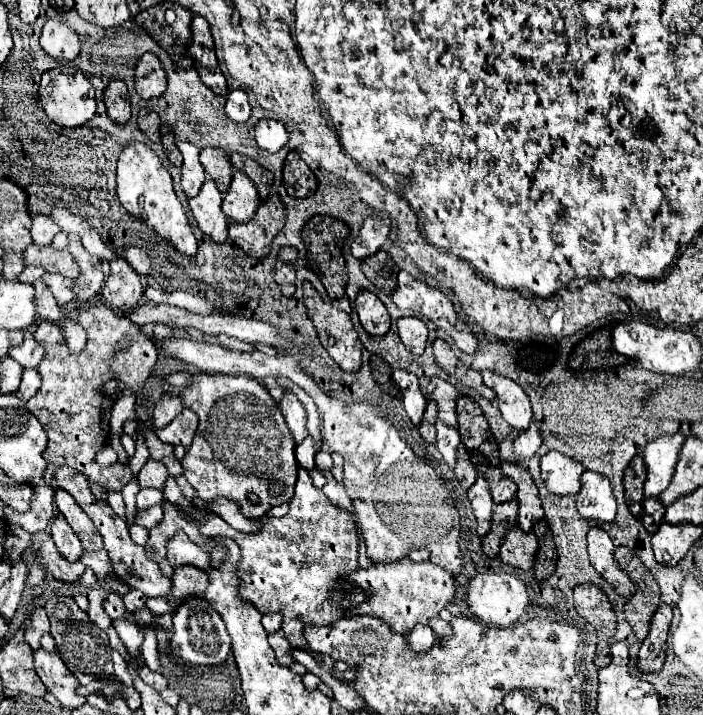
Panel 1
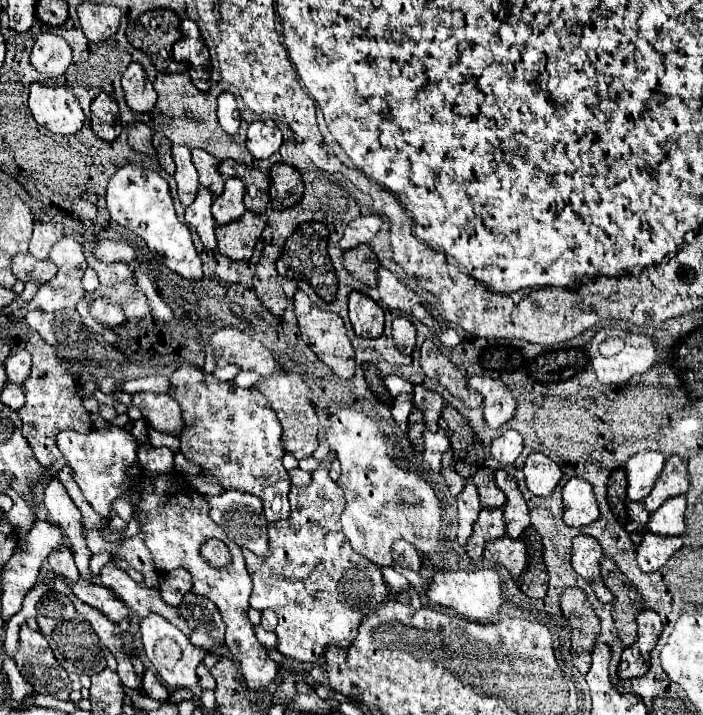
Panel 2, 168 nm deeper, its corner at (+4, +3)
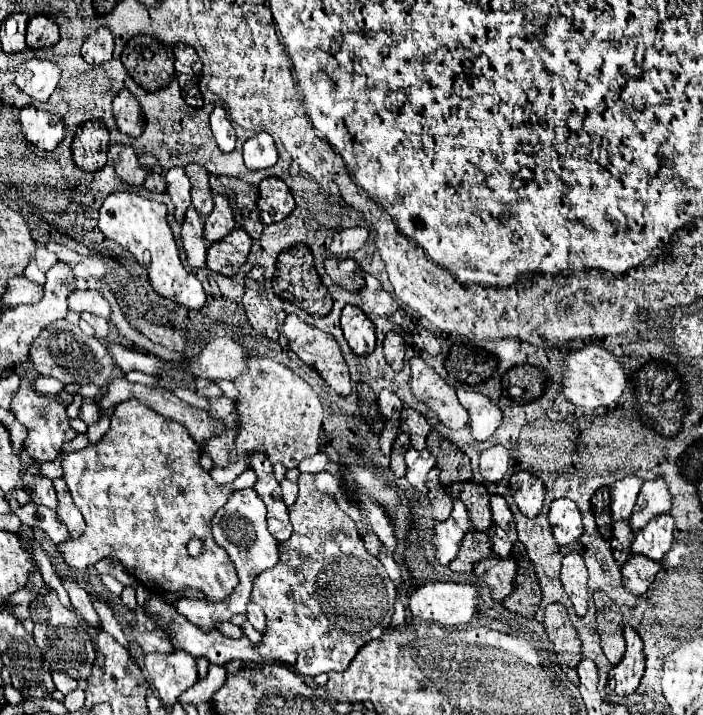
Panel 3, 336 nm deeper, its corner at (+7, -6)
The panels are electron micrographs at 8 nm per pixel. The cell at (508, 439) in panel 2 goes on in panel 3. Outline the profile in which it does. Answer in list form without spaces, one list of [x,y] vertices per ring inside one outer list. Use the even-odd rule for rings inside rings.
[[[492,445],[480,455],[480,475],[484,481],[498,483],[506,475],[510,465],[510,453],[504,445]]]

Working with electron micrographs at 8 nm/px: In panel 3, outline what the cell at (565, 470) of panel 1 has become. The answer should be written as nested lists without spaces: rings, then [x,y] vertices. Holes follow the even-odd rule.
[[[518,471],[510,477],[510,487],[520,511],[526,517],[534,519],[542,509],[546,497],[546,485],[534,473]]]

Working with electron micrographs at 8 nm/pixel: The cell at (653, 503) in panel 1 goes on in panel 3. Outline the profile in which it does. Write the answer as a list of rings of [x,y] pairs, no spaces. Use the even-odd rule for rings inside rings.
[[[616,521],[612,533],[614,533],[612,547],[618,551],[630,551],[634,531],[632,531],[632,527],[628,527],[628,521]]]

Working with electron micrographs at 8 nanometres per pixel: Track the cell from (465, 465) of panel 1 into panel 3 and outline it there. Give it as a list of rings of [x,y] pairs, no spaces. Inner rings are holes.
[[[436,467],[428,473],[426,487],[428,487],[428,497],[430,497],[430,503],[432,503],[432,509],[434,509],[432,517],[436,521],[444,521],[452,513],[452,497],[448,497],[448,491],[440,485]]]

